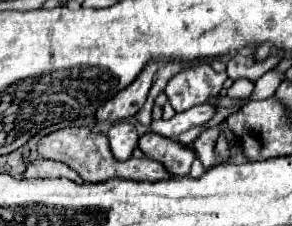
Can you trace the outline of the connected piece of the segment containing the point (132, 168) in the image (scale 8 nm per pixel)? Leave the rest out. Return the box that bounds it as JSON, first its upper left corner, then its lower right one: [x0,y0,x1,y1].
[38,128,172,182]

